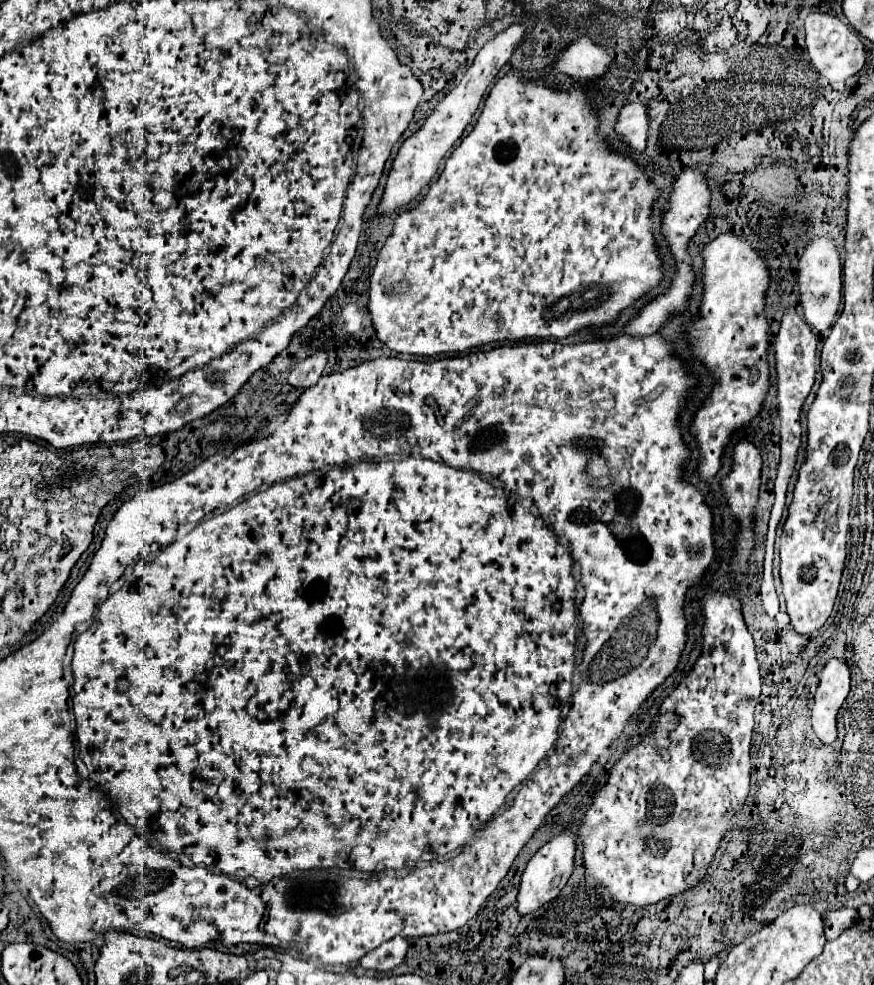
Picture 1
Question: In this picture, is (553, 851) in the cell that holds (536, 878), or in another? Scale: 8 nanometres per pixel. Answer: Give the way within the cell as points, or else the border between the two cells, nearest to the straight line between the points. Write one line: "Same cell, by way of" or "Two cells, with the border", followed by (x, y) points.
Same cell, by way of (545, 865)

